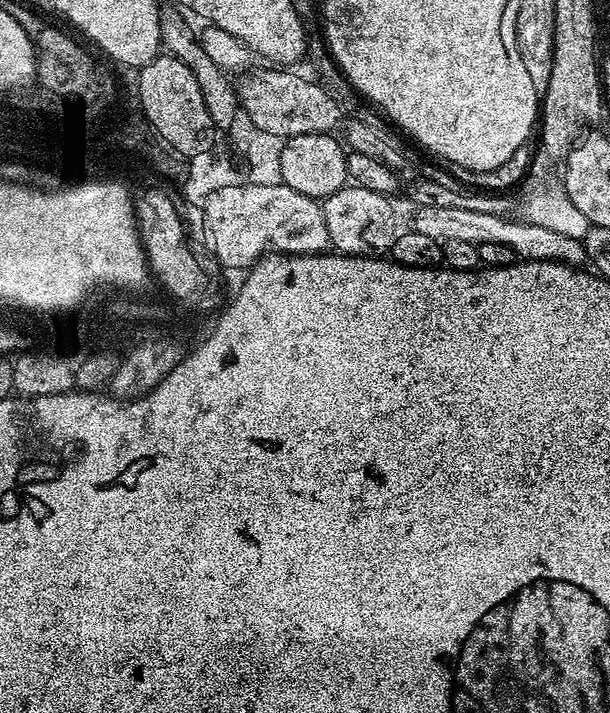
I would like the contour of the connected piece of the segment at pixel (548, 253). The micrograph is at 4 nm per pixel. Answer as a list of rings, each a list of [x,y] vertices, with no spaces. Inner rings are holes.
[[[430,204],[415,209],[416,224],[414,230],[418,234],[426,234],[430,238],[439,240],[457,240],[470,242],[474,245],[486,242],[502,242],[502,246],[510,246],[510,250],[520,260],[556,260],[560,264],[580,266],[585,263],[584,245],[581,241],[568,238],[565,234],[548,230],[543,226],[536,226],[521,222],[519,219],[508,220],[503,215],[473,211],[469,206],[449,206],[446,204]]]

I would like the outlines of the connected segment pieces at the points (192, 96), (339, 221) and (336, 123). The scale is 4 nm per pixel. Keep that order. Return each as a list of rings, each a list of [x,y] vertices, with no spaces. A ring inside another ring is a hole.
[[[157,54],[149,64],[139,69],[138,76],[138,90],[144,94],[148,115],[156,121],[157,128],[164,136],[168,136],[170,144],[174,146],[174,153],[197,154],[205,151],[209,147],[208,139],[214,134],[214,127],[206,103],[203,102],[202,90],[190,66],[184,65],[176,56]]]
[[[357,186],[342,187],[334,194],[324,197],[322,207],[329,245],[345,256],[387,253],[398,235],[396,212],[390,201],[392,200],[387,195]]]
[[[264,66],[261,72],[249,71],[238,80],[239,107],[243,115],[252,119],[251,127],[257,132],[278,132],[285,138],[298,134],[335,133],[342,124],[342,113],[333,98],[315,79],[307,80],[296,70],[281,70]]]

